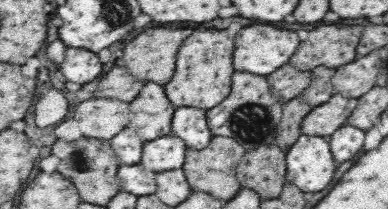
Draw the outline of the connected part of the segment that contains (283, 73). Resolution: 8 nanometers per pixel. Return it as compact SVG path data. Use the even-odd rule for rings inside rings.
M284 65L266 77L271 94L276 95L275 98L283 103L300 95L310 85L311 75L294 69L292 65Z

